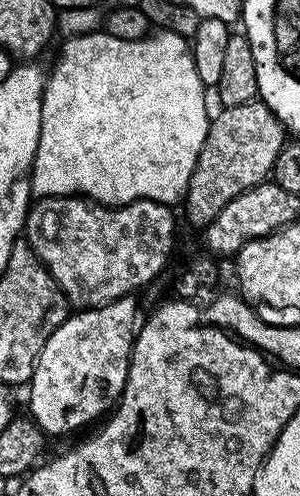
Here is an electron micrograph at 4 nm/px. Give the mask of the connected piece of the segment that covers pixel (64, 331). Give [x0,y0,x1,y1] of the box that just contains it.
[29,297,137,436]

